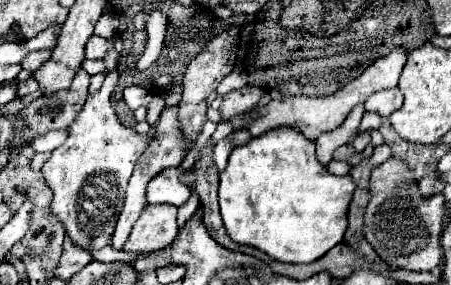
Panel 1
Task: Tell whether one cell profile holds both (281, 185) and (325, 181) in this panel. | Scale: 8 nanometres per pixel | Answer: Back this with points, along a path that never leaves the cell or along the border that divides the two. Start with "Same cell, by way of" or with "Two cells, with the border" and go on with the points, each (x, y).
Same cell, by way of (303, 180)

